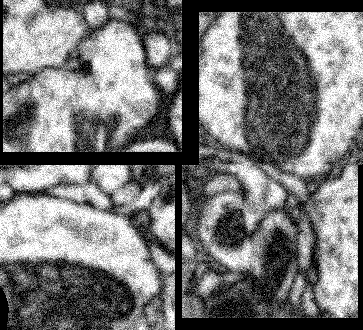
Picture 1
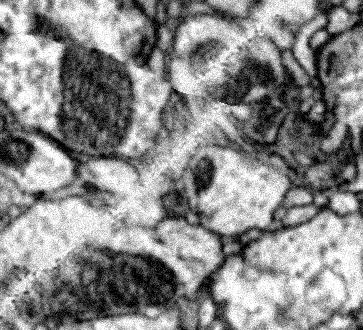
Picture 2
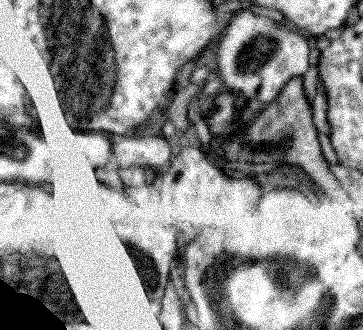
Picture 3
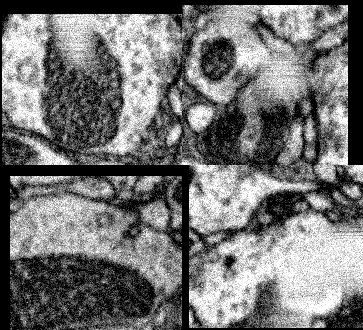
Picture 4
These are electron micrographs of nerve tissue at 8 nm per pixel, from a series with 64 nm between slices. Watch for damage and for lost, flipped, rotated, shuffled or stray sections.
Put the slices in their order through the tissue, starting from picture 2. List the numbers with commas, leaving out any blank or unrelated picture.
2, 4, 1, 3

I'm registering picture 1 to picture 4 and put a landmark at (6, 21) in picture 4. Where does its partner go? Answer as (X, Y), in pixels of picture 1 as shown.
(206, 35)

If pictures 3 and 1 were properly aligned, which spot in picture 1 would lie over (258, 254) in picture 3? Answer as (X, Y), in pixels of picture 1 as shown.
(59, 99)

